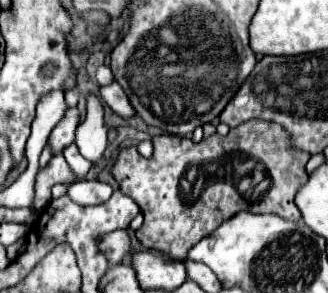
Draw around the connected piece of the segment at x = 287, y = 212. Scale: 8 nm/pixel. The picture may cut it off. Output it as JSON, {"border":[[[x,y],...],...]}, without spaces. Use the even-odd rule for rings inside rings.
{"border":[[[248,120],[228,132],[228,136],[212,134],[202,142],[194,144],[190,138],[182,136],[154,136],[154,156],[142,158],[136,148],[124,148],[112,168],[114,178],[130,196],[144,214],[144,224],[136,230],[136,238],[144,248],[154,248],[170,254],[174,260],[184,260],[184,254],[208,236],[212,230],[220,226],[220,222],[230,220],[238,212],[252,212],[252,214],[278,214],[290,222],[300,220],[300,210],[294,204],[294,196],[308,180],[306,176],[306,162],[308,154],[290,148],[288,134],[284,134],[282,126],[264,120]],[[210,170],[222,170],[224,178],[212,178]]]}

